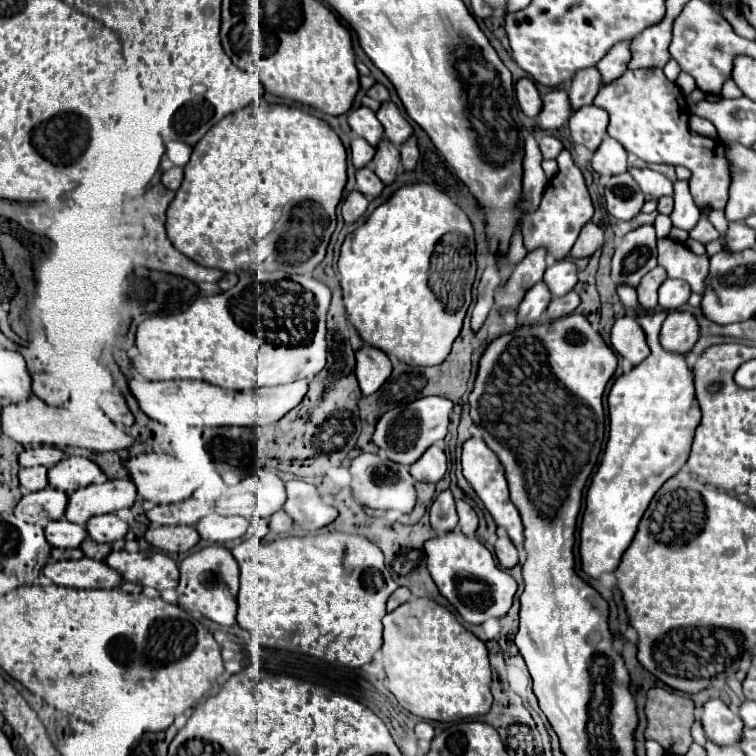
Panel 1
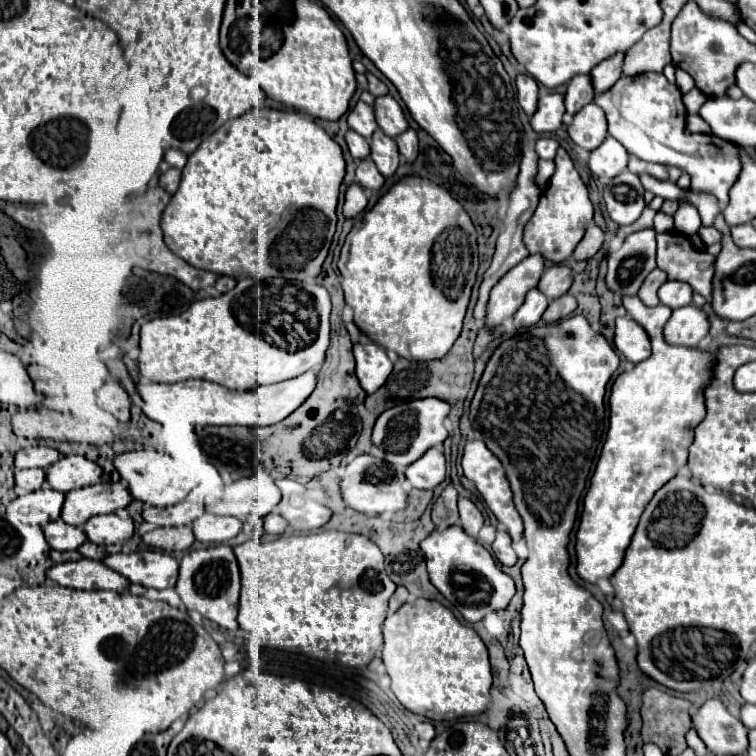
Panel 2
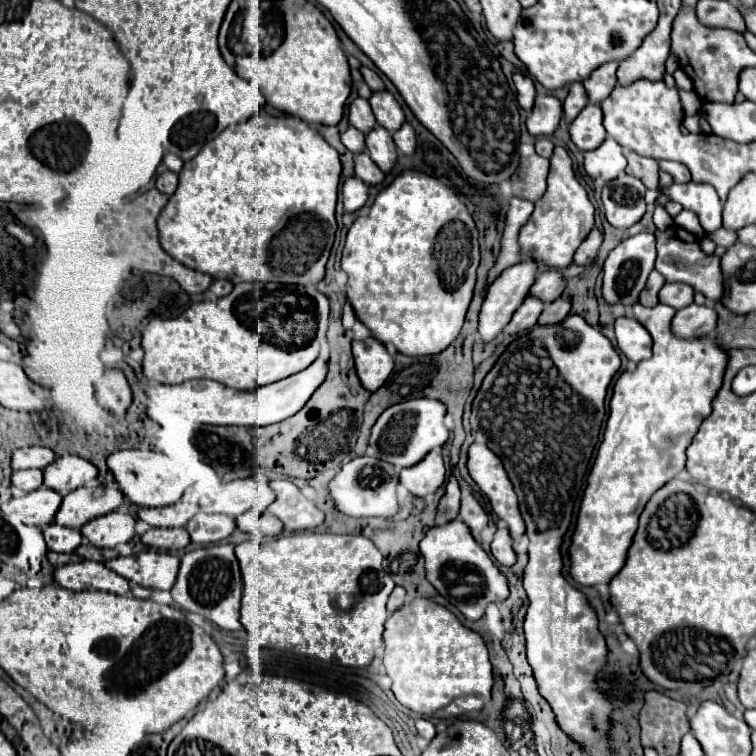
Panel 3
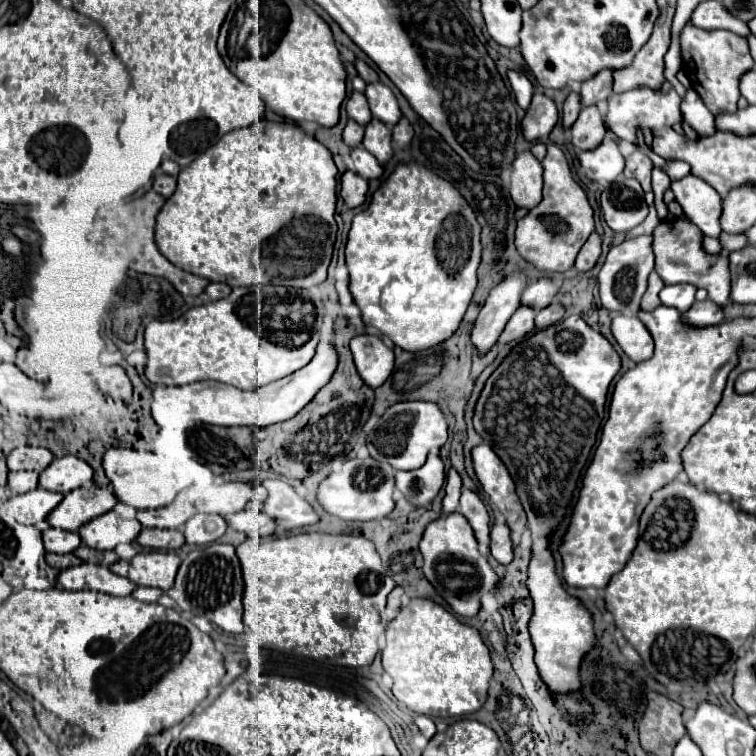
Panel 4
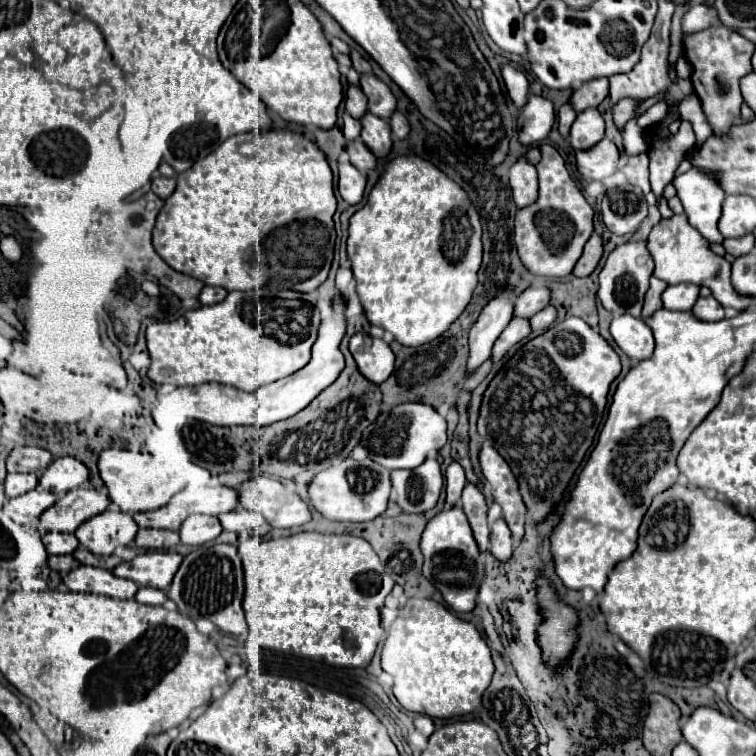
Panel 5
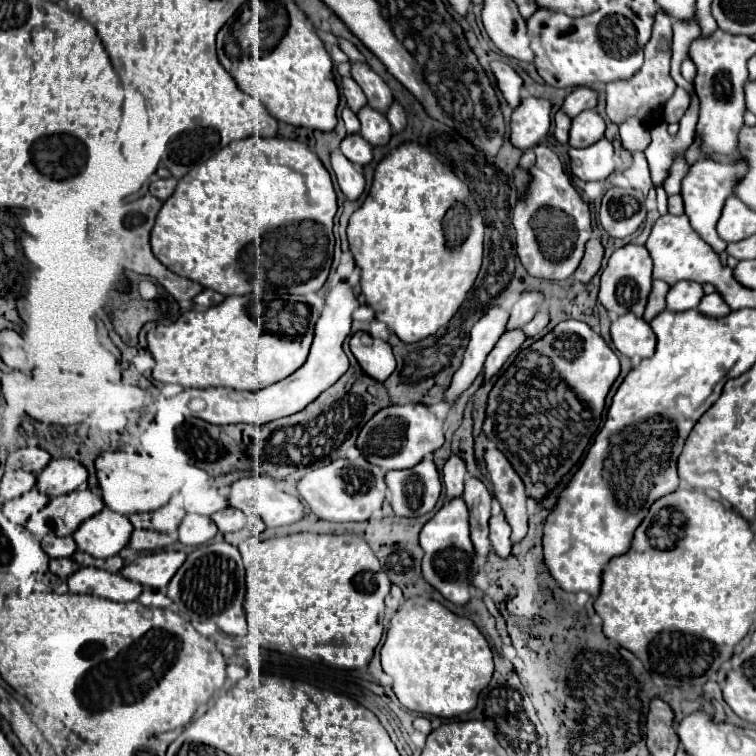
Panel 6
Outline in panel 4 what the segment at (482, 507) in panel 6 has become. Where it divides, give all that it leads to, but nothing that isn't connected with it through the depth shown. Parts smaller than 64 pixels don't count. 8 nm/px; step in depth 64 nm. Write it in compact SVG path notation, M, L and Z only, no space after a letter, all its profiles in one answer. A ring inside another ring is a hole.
M464 490L462 498L460 498L460 514L470 522L476 540L490 540L490 516L486 506L482 504L482 500L478 498L478 494L474 494L472 490Z

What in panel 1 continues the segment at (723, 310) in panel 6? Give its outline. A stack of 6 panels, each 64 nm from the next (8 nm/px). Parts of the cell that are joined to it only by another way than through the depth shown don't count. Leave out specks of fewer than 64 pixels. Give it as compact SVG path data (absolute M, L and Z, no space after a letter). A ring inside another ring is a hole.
M680 310L670 312L660 328L660 344L668 352L678 352L678 354L690 352L698 336L700 328L690 312L680 312Z

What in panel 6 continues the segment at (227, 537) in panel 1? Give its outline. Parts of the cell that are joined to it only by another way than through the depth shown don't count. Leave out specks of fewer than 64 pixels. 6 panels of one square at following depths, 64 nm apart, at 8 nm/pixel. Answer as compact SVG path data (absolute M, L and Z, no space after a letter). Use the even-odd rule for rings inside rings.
M188 514L180 528L178 528L178 540L184 546L200 546L216 536L218 528L210 516L200 516L200 514Z

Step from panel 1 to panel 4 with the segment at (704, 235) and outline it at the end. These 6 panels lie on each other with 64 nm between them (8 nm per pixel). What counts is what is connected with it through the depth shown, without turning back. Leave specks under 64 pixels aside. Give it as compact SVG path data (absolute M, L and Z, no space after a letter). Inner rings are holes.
M722 232L718 236L718 242L722 244L722 248L726 248L728 252L734 252L734 250L740 250L746 246L746 236L744 234L728 234L728 232Z

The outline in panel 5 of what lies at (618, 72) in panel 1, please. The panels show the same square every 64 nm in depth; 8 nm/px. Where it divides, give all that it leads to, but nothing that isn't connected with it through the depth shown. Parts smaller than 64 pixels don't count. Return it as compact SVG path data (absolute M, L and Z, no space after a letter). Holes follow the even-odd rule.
M590 80L572 94L570 102L576 112L582 112L586 108L596 108L606 96L608 96L608 80Z

